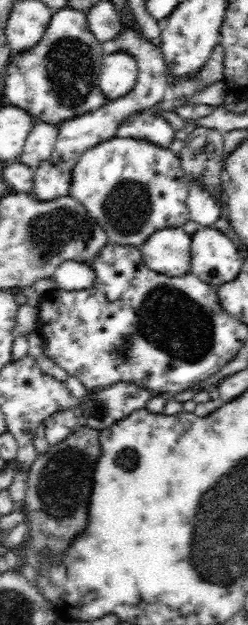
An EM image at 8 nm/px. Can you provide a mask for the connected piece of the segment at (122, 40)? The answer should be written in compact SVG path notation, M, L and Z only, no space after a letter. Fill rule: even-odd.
M123 26L115 37L115 43L119 45L120 51L127 52L135 58L138 65L138 79L133 91L126 96L108 101L101 105L99 109L89 111L74 118L62 121L57 126L57 139L54 151L47 161L41 162L33 172L33 187L30 193L39 201L53 201L60 197L70 195L70 178L73 167L85 151L108 141L118 135L120 127L126 123L131 116L135 116L145 110L149 110L153 105L157 105L164 97L164 93L170 82L165 75L165 60L159 46L152 42L144 33L140 32L139 26Z

